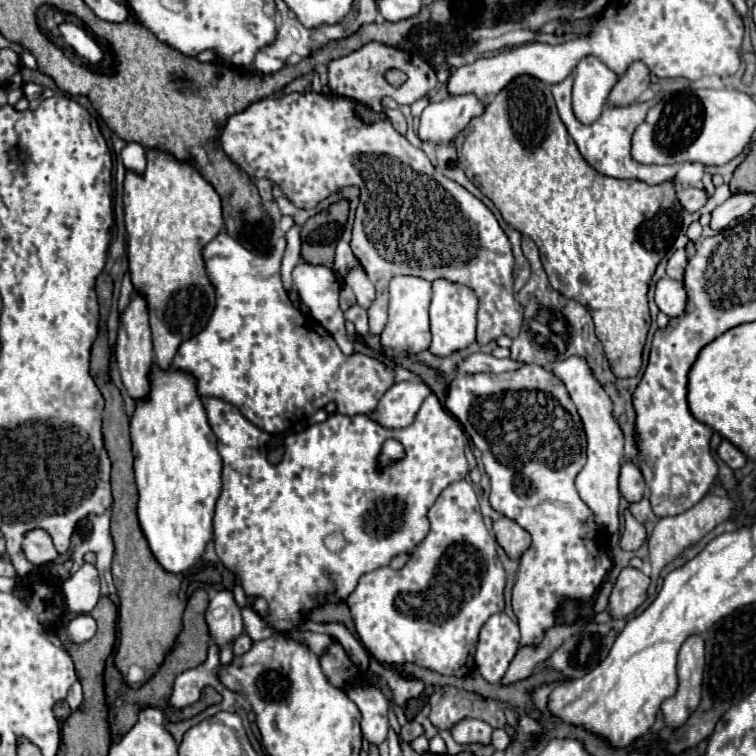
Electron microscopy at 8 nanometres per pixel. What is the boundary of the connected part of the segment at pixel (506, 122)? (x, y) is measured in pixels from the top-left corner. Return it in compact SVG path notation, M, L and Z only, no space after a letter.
M520 77L516 79L514 83L510 83L506 89L502 89L498 93L498 97L494 97L486 111L472 119L470 125L460 133L460 139L462 139L462 145L458 147L458 159L462 163L462 169L466 173L466 177L496 205L496 209L500 211L502 219L514 227L516 231L520 231L522 235L528 235L540 249L540 259L542 259L542 265L546 269L546 275L550 279L550 285L560 293L564 295L566 299L574 299L578 303L582 303L588 311L590 311L594 325L596 325L596 337L600 339L602 347L604 347L604 353L606 353L606 359L610 363L610 369L614 371L616 377L634 377L642 365L642 349L644 349L644 341L646 341L646 335L648 335L648 329L650 329L650 311L648 311L648 283L652 279L652 273L658 265L658 261L666 255L668 251L668 237L670 237L670 245L674 243L678 231L680 231L680 223L682 223L682 207L676 199L676 191L674 191L674 181L666 181L662 185L646 185L642 181L636 181L636 179L630 179L630 181L624 181L624 179L612 179L612 177L604 177L600 173L596 173L580 155L576 143L570 139L564 123L560 121L558 117L558 111L554 107L554 99L552 99L552 93L548 89L550 85L534 79L534 77Z

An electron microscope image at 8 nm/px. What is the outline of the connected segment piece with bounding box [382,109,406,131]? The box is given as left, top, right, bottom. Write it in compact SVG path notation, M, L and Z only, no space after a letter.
M386 109L386 111L382 111L382 113L386 113L386 117L390 119L390 123L394 125L396 131L406 131L406 117L404 117L398 109L396 109L396 111Z

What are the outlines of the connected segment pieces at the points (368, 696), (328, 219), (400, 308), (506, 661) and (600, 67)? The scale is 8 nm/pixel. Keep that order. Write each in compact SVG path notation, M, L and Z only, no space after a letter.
M354 683L354 687L348 689L348 697L358 705L362 713L362 735L370 743L380 745L388 733L388 699L382 695L380 689L362 683Z
M342 199L326 211L310 217L302 225L302 259L308 263L332 267L334 249L348 221L350 201Z
M396 275L390 281L390 319L380 335L384 347L396 351L420 353L430 347L430 325L428 325L428 305L432 299L430 281L418 279L414 275Z
M504 611L494 613L480 631L476 643L476 669L488 683L498 683L520 647L518 623Z
M584 57L574 69L572 109L580 123L590 125L602 113L610 89L616 85L618 75L608 69L598 57Z

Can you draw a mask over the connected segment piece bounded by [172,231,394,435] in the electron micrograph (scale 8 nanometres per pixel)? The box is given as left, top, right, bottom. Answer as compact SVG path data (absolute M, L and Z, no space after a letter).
M220 231L202 249L208 279L216 289L216 307L204 331L184 341L172 361L174 371L180 369L194 375L196 391L202 397L220 397L236 405L246 419L272 435L286 431L302 419L308 419L308 415L314 415L314 411L322 409L330 401L336 401L338 413L342 415L370 413L378 405L378 399L394 385L394 373L388 371L382 363L362 353L354 353L352 357L342 355L340 347L336 345L332 335L324 331L324 327L316 325L298 309L294 309L280 281L284 247L286 241L278 239L278 243L274 245L274 255L260 257L242 247L226 231Z

